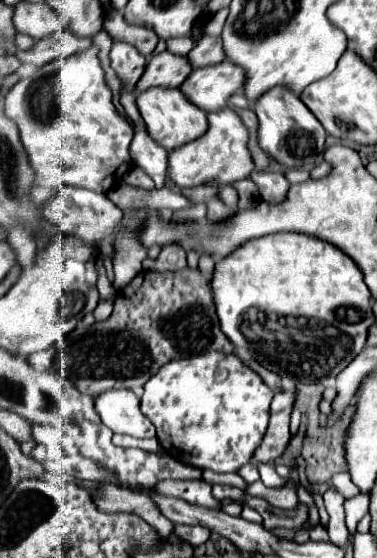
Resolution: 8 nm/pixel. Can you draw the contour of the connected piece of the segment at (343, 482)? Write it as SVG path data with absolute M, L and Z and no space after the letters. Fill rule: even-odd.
M339 472L339 474L333 474L331 476L331 484L337 488L339 494L343 494L345 498L351 498L351 496L357 496L361 490L353 484L349 472Z

